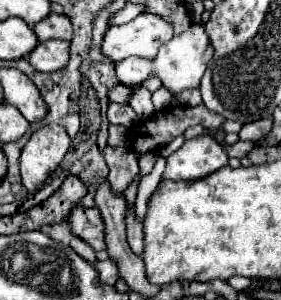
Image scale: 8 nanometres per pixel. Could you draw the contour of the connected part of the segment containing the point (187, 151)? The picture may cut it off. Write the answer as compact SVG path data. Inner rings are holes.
M200 134L168 156L162 180L200 180L226 164L228 154L222 144L210 134Z

